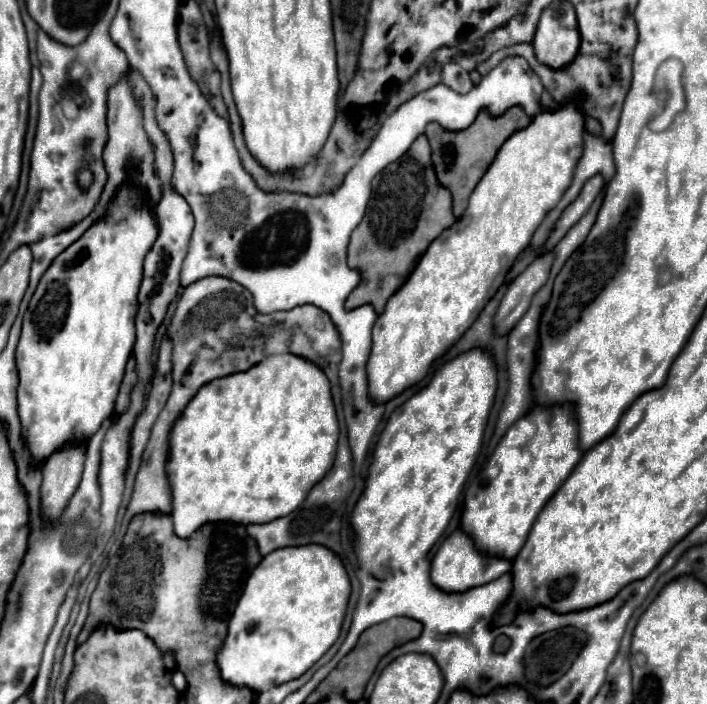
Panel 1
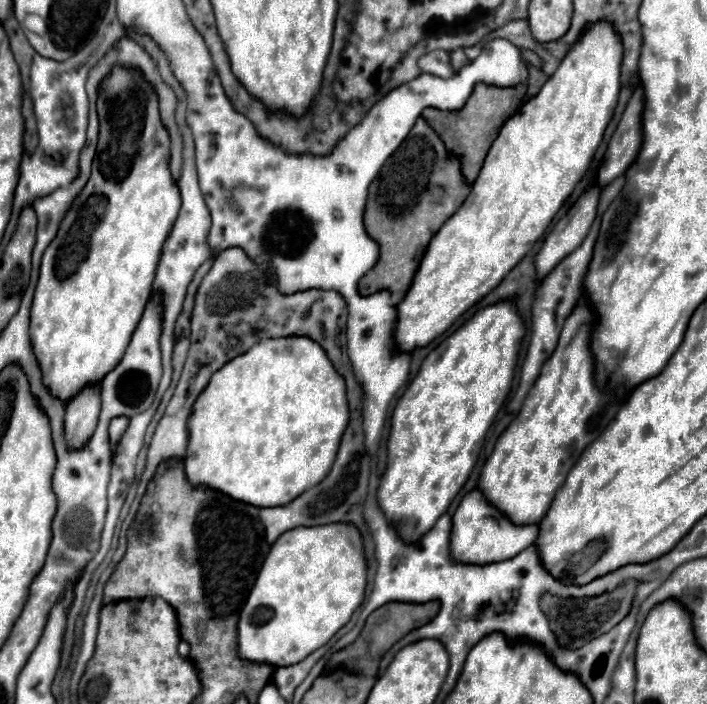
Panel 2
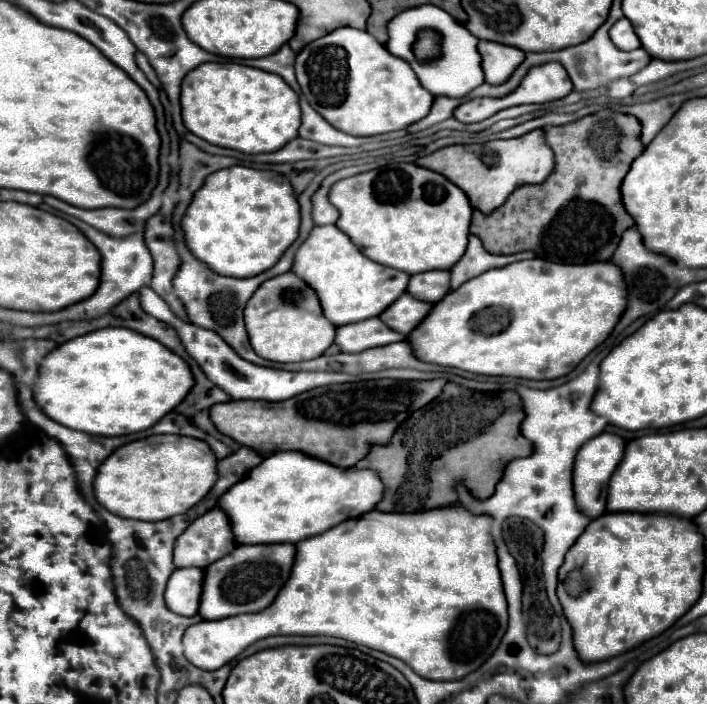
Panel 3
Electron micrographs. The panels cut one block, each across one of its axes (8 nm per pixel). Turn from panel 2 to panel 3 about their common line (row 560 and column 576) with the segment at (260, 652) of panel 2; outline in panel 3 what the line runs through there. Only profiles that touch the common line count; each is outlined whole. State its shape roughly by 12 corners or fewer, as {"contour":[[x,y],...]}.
{"contour":[[532,258],[452,290],[424,362],[552,380],[626,310],[614,262]]}

